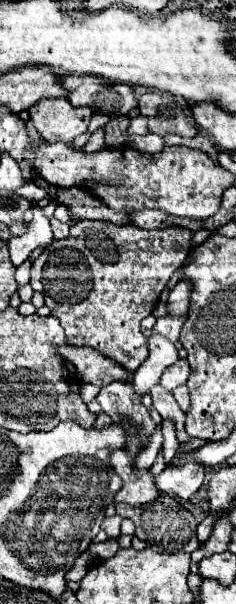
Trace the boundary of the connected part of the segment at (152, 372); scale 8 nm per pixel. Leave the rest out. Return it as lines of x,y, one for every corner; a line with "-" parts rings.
152,334
148,338
148,350
150,350
150,356
144,360
144,364
132,376
132,386
134,386
136,394
140,394
140,396
148,394
150,388
160,382
162,372
178,360
178,346
172,344
170,340
166,340
164,336

